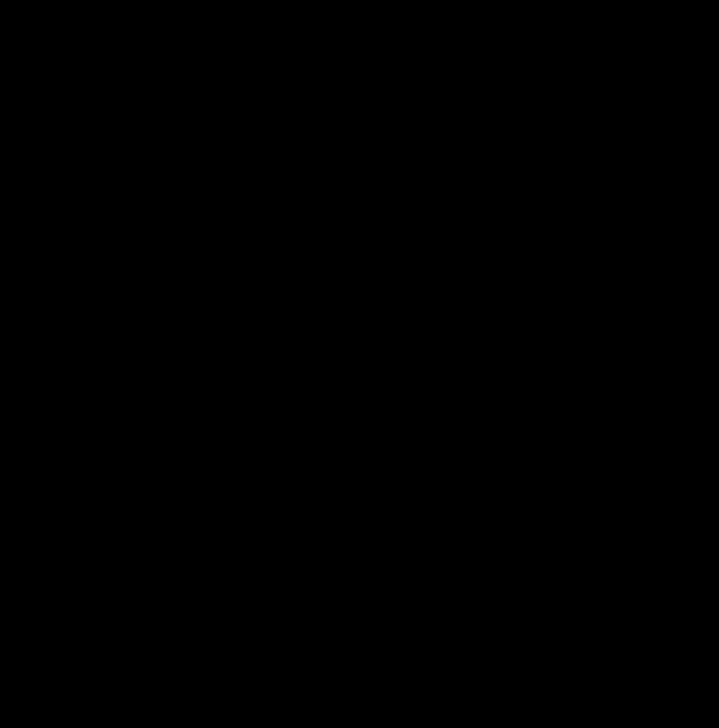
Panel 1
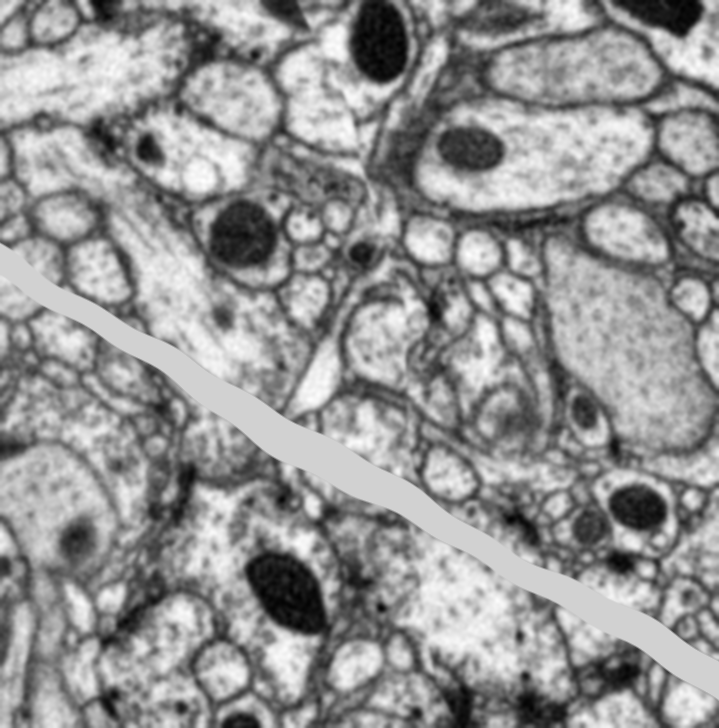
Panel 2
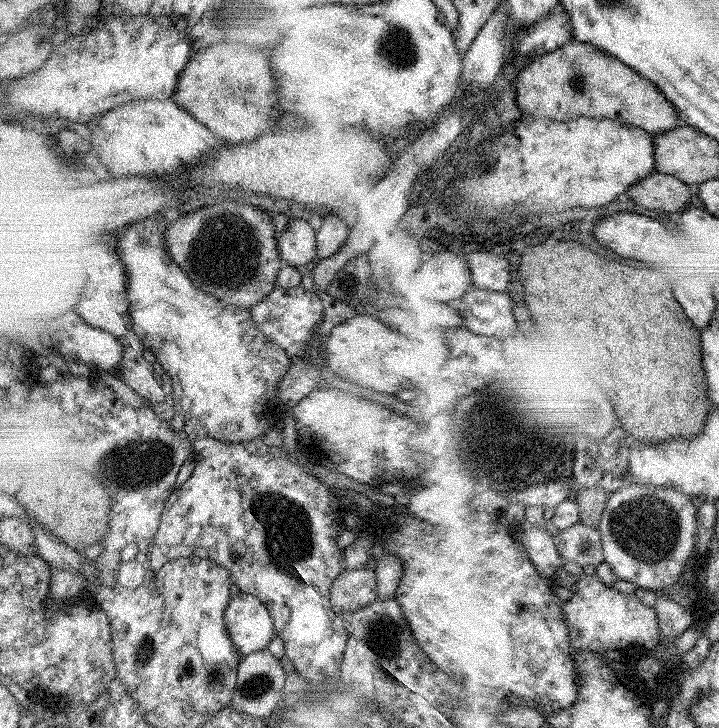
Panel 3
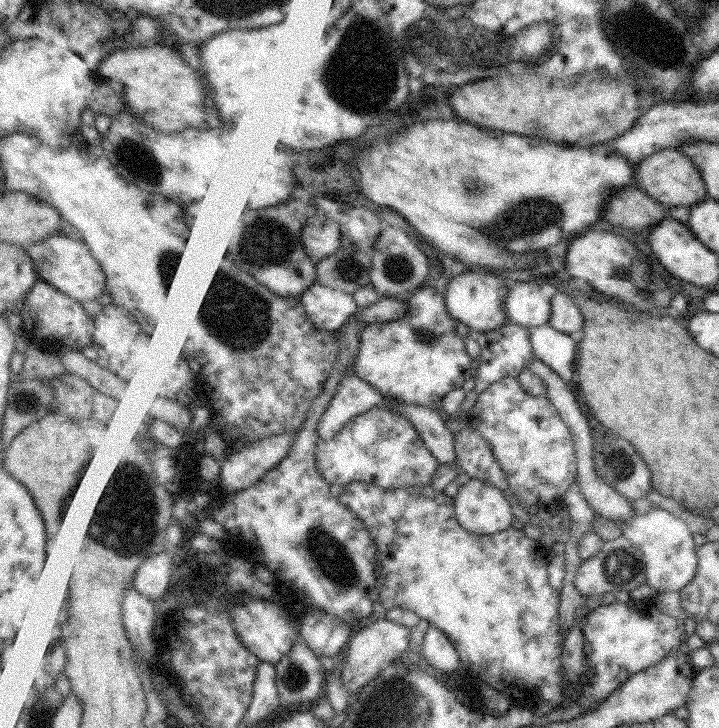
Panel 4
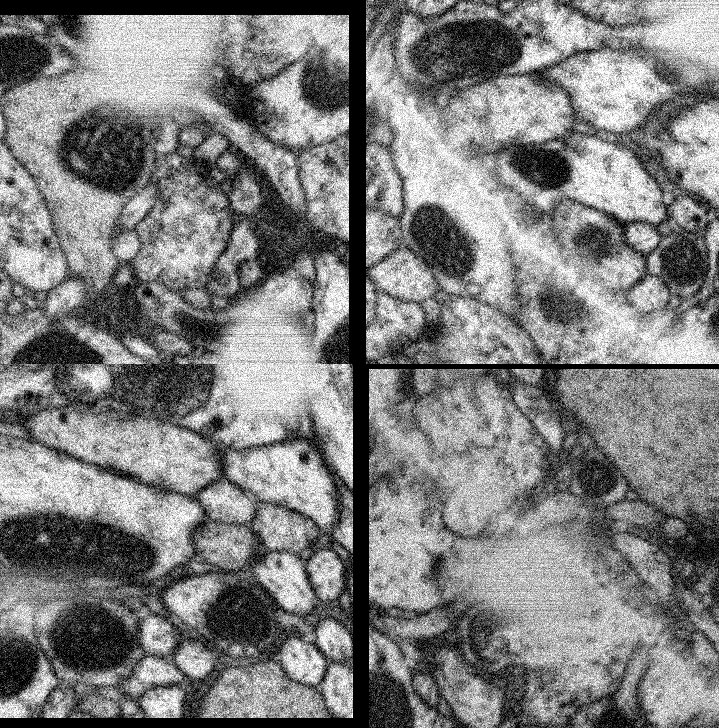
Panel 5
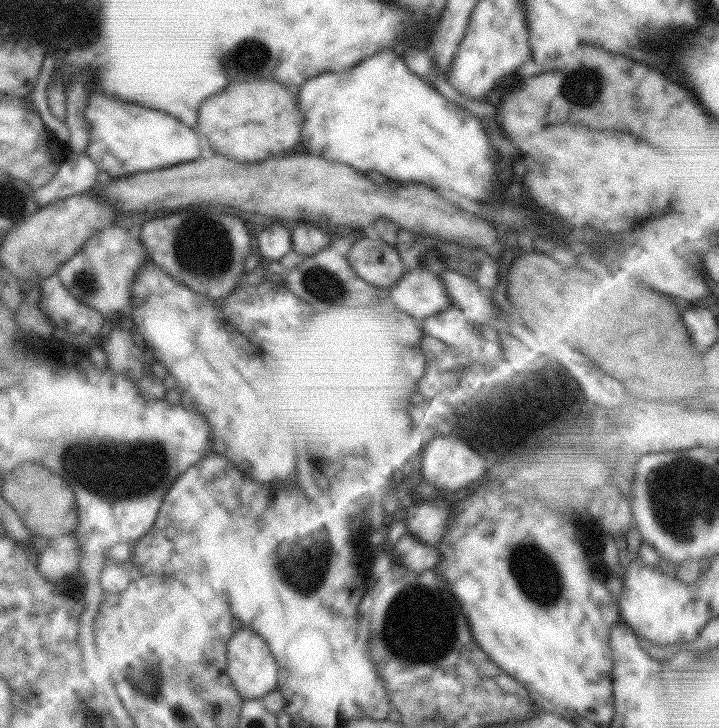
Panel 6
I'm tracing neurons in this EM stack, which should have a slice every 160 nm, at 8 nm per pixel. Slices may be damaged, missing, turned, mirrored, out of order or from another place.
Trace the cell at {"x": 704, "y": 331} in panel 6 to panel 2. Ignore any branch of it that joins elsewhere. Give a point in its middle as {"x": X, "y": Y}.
{"x": 690, "y": 294}

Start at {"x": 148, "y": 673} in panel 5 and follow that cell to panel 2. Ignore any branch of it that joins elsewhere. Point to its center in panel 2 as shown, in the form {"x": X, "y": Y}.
{"x": 454, "y": 310}

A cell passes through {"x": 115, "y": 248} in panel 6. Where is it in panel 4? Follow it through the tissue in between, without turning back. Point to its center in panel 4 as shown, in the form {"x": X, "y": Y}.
{"x": 70, "y": 266}

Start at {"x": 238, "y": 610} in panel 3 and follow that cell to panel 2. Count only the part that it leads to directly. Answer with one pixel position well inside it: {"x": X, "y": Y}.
{"x": 225, "y": 671}

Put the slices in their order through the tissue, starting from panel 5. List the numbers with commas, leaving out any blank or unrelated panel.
5, 4, 2, 3, 6

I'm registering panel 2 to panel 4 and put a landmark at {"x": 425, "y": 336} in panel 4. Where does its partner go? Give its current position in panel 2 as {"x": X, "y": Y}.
{"x": 399, "y": 317}

